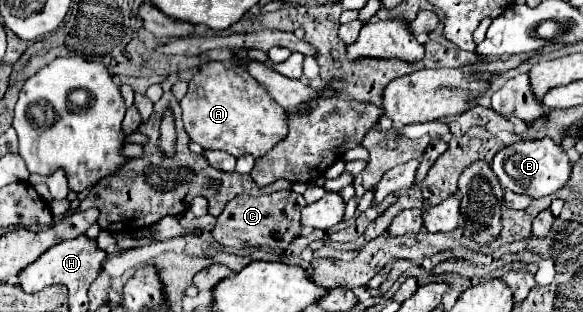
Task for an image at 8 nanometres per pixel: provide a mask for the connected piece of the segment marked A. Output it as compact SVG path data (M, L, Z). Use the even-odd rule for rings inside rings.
M205 62L189 80L189 90L181 100L183 124L193 142L205 150L223 150L233 156L265 156L279 140L287 136L287 112L267 96L265 88L249 72L231 62Z

